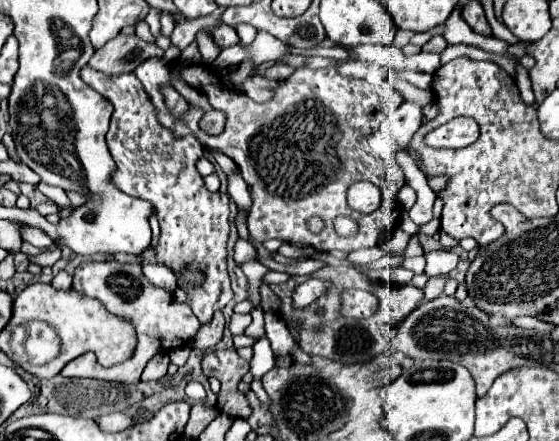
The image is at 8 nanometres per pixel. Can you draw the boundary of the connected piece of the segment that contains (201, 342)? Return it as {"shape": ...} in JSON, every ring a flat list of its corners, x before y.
{"shape":[[217,311,217,315,213,315,213,319,207,325,199,327,195,337,191,339,191,347,195,349,215,347,223,337,223,327,225,327,225,317,221,311]]}

